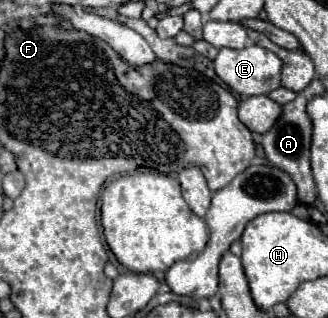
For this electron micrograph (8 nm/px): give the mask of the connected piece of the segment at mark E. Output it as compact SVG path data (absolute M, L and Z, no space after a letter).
M251 45L245 49L219 49L219 55L215 57L215 71L217 75L239 95L267 95L273 89L281 87L281 59L259 45Z

